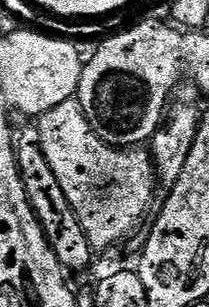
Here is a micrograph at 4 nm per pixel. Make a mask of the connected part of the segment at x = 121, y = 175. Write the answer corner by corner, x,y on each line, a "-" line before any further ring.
75,98
39,116
38,126
46,161
50,161
50,169
54,169
54,177
58,177
58,185
62,185
62,193
66,193
66,201
70,201
88,244
100,252
126,238
152,203
154,170
149,152
104,143
86,121

